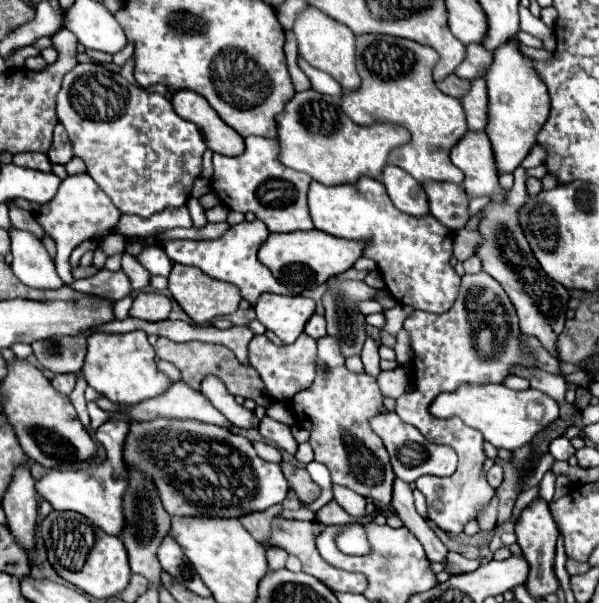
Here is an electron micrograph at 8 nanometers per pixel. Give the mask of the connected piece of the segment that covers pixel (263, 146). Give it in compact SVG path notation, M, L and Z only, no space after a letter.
M260 136L246 138L246 150L242 156L230 158L214 154L214 176L212 188L218 192L224 206L236 212L252 212L256 218L264 220L270 232L296 232L312 230L314 222L308 212L306 192L312 178L304 172L286 168L278 160L280 144L278 140L268 140Z

